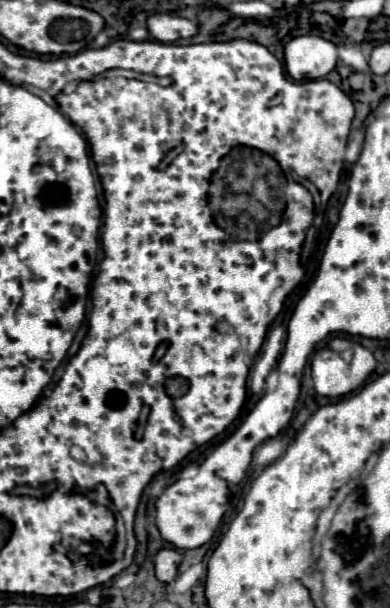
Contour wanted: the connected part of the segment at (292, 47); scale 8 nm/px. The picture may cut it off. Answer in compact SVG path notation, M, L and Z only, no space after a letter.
M297 36L285 46L285 68L293 80L325 78L337 64L337 46L321 36Z

